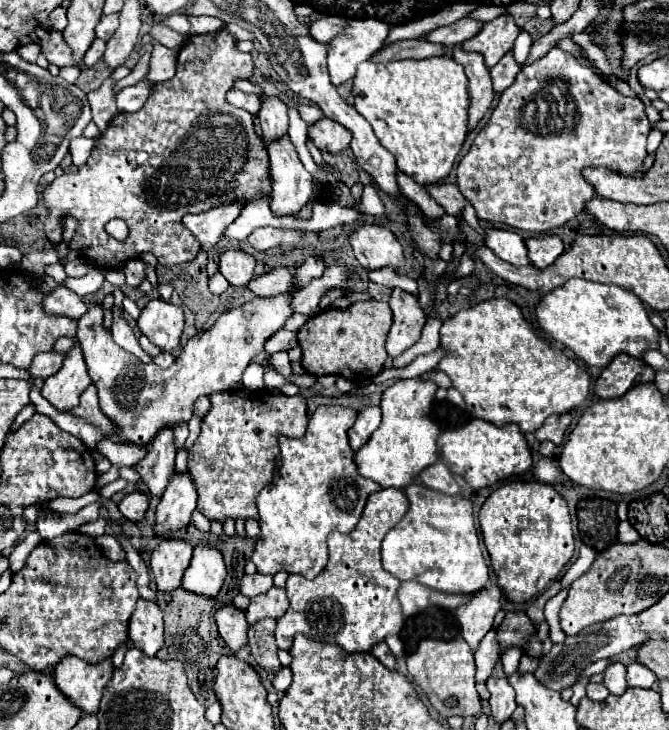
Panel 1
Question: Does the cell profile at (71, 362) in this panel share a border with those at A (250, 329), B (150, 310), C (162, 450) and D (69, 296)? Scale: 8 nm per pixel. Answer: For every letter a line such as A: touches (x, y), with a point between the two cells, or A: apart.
A: touches (85, 362)
B: apart
C: apart
D: apart

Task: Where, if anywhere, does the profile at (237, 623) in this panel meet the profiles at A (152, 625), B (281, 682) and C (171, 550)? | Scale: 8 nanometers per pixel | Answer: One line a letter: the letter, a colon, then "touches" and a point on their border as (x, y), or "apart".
A: apart
B: apart
C: apart

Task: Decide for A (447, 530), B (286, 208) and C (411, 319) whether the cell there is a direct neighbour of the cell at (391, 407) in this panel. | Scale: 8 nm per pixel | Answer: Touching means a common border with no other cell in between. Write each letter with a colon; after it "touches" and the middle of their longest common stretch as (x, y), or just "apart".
A: touches (410, 484)
B: apart
C: apart

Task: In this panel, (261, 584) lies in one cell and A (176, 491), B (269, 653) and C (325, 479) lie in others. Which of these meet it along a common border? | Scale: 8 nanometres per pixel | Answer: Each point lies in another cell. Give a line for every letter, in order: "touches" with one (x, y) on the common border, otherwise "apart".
A: apart
B: apart
C: touches (264, 573)

